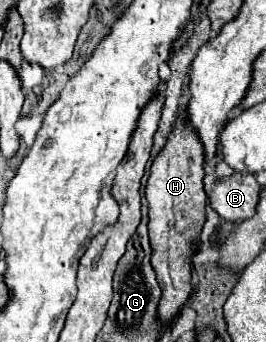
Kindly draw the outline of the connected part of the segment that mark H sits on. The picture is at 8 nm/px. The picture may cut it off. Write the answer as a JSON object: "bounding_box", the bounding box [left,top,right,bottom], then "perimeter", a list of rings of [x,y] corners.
{"bounding_box":[146,112,206,324],"perimeter":[[[180,112],[172,124],[168,140],[162,152],[154,158],[146,198],[150,210],[150,244],[152,244],[152,266],[156,270],[158,282],[162,286],[162,298],[158,306],[158,316],[164,324],[168,324],[174,316],[178,316],[180,308],[192,296],[192,256],[196,252],[196,242],[200,238],[202,224],[206,220],[206,192],[204,192],[204,146],[190,126],[186,112]]]}

